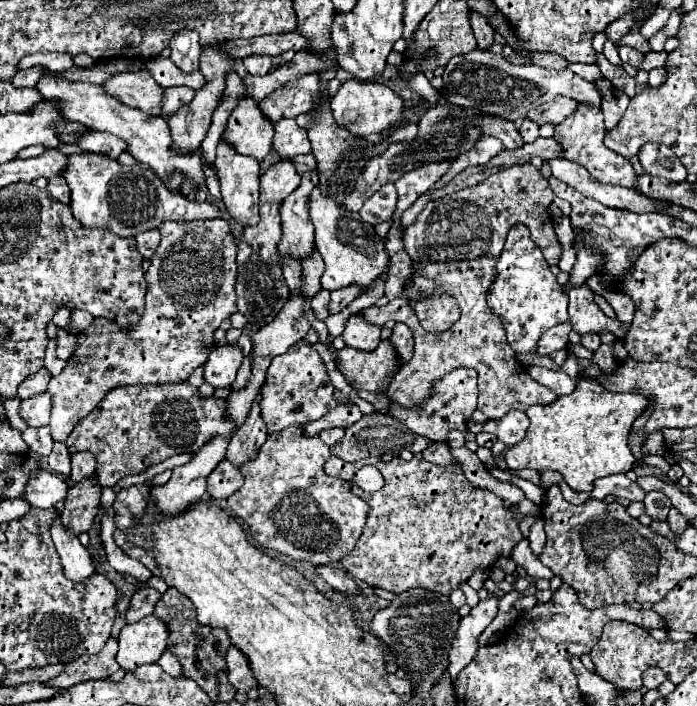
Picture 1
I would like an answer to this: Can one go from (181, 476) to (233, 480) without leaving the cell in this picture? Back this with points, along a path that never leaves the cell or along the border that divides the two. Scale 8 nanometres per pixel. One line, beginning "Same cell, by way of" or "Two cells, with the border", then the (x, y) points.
Two cells, with the border (207, 496), (208, 477), (210, 476), (210, 473), (212, 473), (212, 471), (215, 471), (216, 467), (222, 461), (225, 460)

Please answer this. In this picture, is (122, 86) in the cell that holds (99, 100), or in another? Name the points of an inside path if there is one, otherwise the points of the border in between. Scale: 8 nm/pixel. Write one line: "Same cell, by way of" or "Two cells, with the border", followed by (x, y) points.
Two cells, with the border (103, 85), (108, 95), (117, 97), (124, 105), (128, 105), (129, 108), (137, 109), (139, 112), (145, 113), (145, 116), (163, 116)

